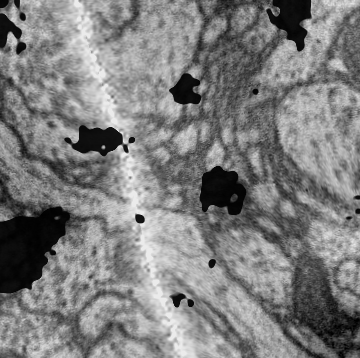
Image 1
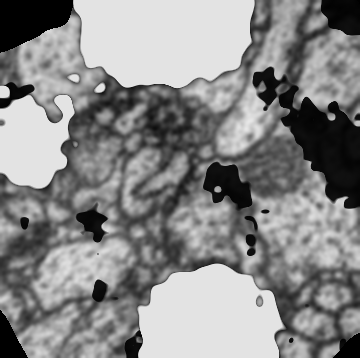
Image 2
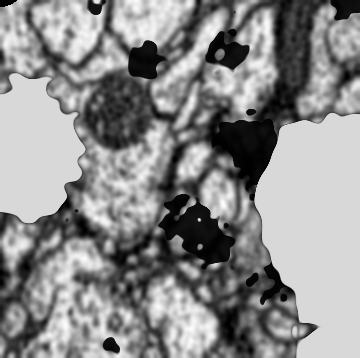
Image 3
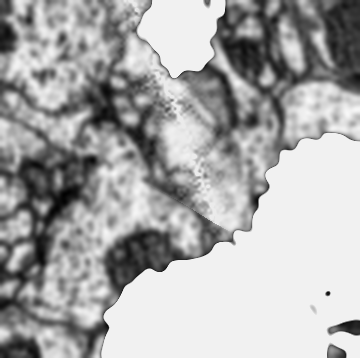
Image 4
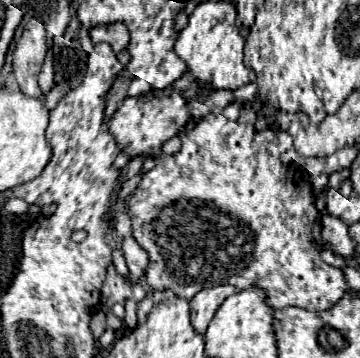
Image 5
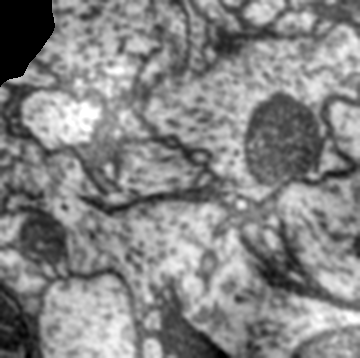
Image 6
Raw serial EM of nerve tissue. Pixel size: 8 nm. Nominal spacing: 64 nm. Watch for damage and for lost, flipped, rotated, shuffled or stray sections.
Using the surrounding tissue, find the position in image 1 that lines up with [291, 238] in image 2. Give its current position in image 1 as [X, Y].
[72, 243]

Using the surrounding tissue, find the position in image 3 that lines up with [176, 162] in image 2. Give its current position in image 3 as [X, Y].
[196, 163]

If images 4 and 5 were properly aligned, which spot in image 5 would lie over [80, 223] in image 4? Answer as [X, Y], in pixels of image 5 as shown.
[279, 203]

